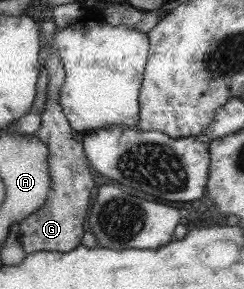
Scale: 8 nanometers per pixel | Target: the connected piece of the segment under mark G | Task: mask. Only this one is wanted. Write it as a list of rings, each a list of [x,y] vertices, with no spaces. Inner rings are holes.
[[[49,42],[46,48],[49,51],[46,56],[48,74],[46,101],[44,111],[40,114],[40,125],[33,135],[40,139],[40,142],[49,151],[50,183],[41,208],[17,223],[16,231],[26,254],[36,251],[66,253],[80,245],[80,237],[84,233],[82,225],[84,225],[84,217],[88,211],[88,197],[90,197],[90,189],[94,185],[90,169],[88,169],[89,161],[86,161],[80,143],[76,143],[70,137],[72,129],[68,127],[68,123],[64,119],[65,114],[60,113],[61,104],[58,101],[58,90],[65,78],[64,70],[55,54],[55,49],[49,47]]]

